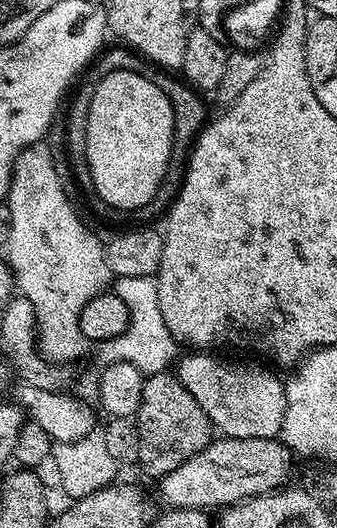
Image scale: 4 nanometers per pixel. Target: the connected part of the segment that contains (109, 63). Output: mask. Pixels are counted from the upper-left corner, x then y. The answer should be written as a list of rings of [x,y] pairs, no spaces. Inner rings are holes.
[[[116,46],[117,48],[106,47],[94,59],[93,63],[89,65],[87,72],[88,75],[93,75],[93,78],[100,78],[118,72],[119,70],[127,70],[128,72],[147,73],[149,79],[155,82],[155,86],[159,86],[159,90],[163,90],[163,94],[167,94],[167,98],[173,107],[173,153],[169,159],[169,165],[165,171],[163,182],[157,191],[157,199],[155,201],[156,207],[161,207],[162,210],[168,209],[172,205],[176,195],[177,189],[181,186],[181,181],[185,174],[185,165],[187,157],[192,149],[193,141],[197,139],[202,128],[207,123],[207,115],[205,116],[205,104],[203,101],[202,93],[198,92],[196,88],[190,86],[184,79],[178,78],[176,80],[172,71],[151,67],[145,57],[140,56],[138,52],[134,52],[128,46]]]

